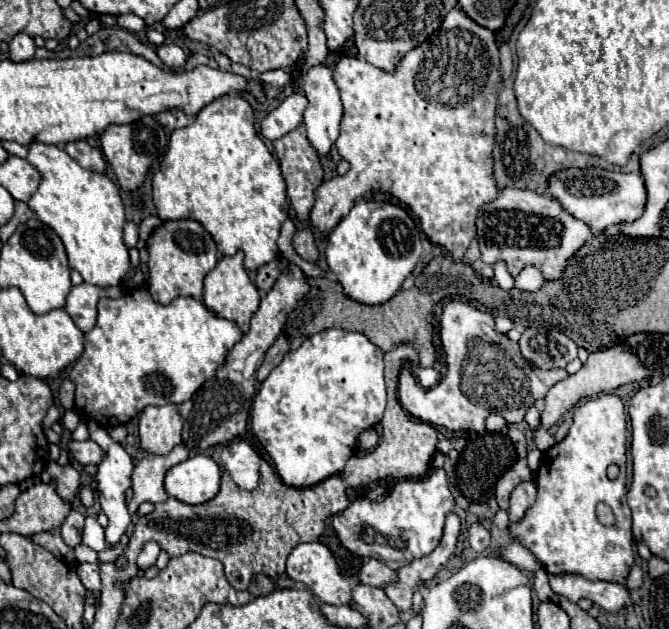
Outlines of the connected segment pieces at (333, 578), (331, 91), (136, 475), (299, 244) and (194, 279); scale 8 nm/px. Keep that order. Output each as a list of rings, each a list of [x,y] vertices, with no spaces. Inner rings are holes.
[[[300,543],[294,547],[294,551],[290,553],[288,561],[286,561],[286,573],[290,579],[306,585],[308,589],[312,589],[312,593],[328,605],[348,605],[350,603],[350,579],[342,577],[342,573],[338,571],[336,559],[330,553],[328,547],[322,547],[320,543]]]
[[[320,63],[320,65],[314,65],[310,67],[304,77],[302,77],[302,87],[304,87],[304,93],[308,93],[308,107],[304,111],[304,127],[306,127],[306,135],[308,135],[308,141],[312,143],[312,147],[322,153],[322,155],[328,155],[330,147],[334,145],[334,141],[338,139],[338,127],[340,127],[340,121],[342,121],[342,101],[340,101],[340,89],[334,81],[334,75],[332,75],[332,67],[326,65],[326,63]]]
[[[176,445],[168,455],[146,453],[132,469],[132,491],[140,503],[162,503],[168,499],[164,491],[164,475],[168,469],[188,457],[188,447]]]
[[[312,227],[296,229],[296,233],[292,235],[292,247],[304,261],[310,261],[310,263],[318,261],[318,247],[316,247]]]
[[[182,219],[182,221],[166,221],[162,223],[146,241],[146,249],[148,249],[148,271],[150,271],[150,295],[154,301],[158,301],[160,305],[168,305],[170,301],[174,301],[176,297],[194,297],[194,299],[202,299],[202,279],[206,277],[208,271],[214,269],[216,261],[218,261],[218,249],[214,239],[210,237],[210,233],[204,231],[204,227],[196,221],[190,219]]]

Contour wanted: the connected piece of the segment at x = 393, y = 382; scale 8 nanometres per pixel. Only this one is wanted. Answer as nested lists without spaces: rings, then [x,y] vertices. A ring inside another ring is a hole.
[[[398,345],[394,351],[384,355],[384,377],[386,377],[386,391],[388,391],[388,405],[386,405],[386,413],[380,421],[382,425],[382,437],[378,441],[378,445],[362,455],[362,457],[352,457],[348,459],[344,471],[342,471],[342,478],[346,481],[346,485],[351,488],[368,485],[376,479],[384,479],[384,477],[396,477],[396,479],[418,479],[424,477],[430,469],[430,459],[432,453],[436,451],[436,429],[430,427],[424,421],[418,421],[414,417],[410,417],[410,413],[406,413],[404,407],[400,407],[398,401],[398,377],[400,371],[404,367],[410,367],[418,385],[422,387],[432,387],[438,379],[440,379],[440,371],[428,367],[422,369],[418,367],[418,355],[410,345]]]

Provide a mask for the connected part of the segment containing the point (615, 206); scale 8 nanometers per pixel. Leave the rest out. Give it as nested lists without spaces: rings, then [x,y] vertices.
[[[598,167],[558,169],[558,173],[548,181],[546,195],[554,197],[566,213],[590,225],[592,231],[604,231],[616,223],[638,219],[646,203],[646,189],[640,173],[616,173]]]

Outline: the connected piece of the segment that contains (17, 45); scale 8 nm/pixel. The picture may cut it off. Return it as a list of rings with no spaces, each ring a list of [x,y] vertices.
[[[18,33],[12,41],[10,41],[10,59],[12,61],[28,61],[34,57],[34,51],[36,51],[36,45],[34,45],[34,39],[26,33]]]

